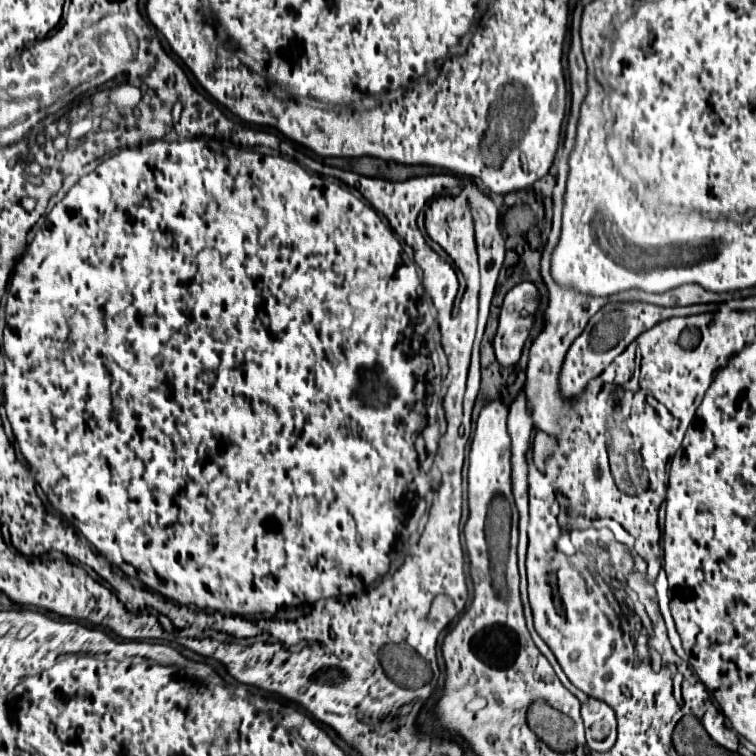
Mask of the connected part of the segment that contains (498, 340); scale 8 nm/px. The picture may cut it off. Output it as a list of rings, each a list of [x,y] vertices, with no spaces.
[[[522,282],[508,290],[494,336],[494,352],[502,366],[514,366],[520,360],[524,342],[534,326],[538,304],[540,294],[532,282]]]

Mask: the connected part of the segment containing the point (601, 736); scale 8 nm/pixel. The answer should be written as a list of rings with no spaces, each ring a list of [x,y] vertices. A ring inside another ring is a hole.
[[[578,688],[572,692],[582,704],[582,720],[586,726],[586,742],[592,750],[606,752],[616,742],[616,714],[614,710],[592,696],[586,696]]]

